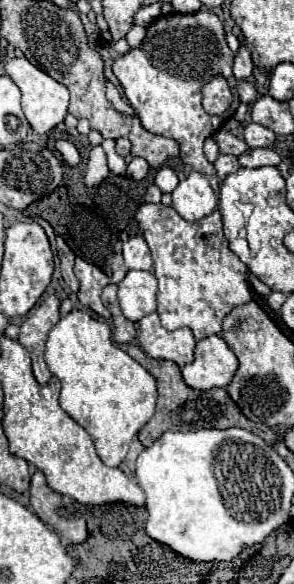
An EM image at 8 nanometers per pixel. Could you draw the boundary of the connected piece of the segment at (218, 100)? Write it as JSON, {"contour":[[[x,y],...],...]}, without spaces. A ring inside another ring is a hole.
{"contour":[[[215,75],[209,83],[205,83],[201,87],[201,95],[203,95],[203,109],[209,115],[221,115],[231,105],[231,89],[223,79],[223,75]]]}

